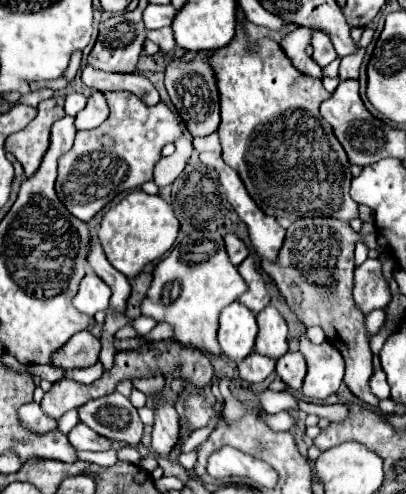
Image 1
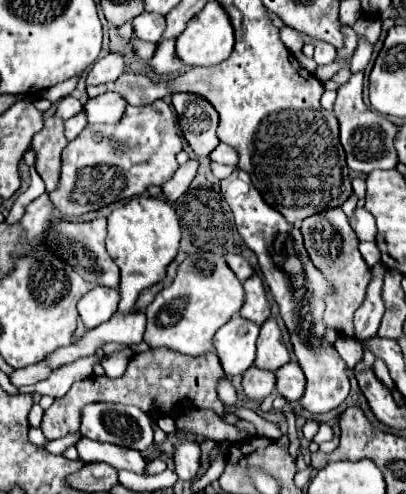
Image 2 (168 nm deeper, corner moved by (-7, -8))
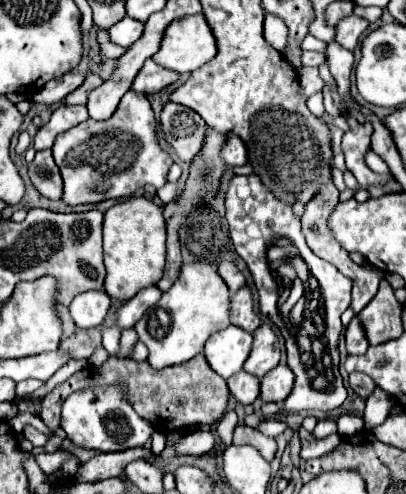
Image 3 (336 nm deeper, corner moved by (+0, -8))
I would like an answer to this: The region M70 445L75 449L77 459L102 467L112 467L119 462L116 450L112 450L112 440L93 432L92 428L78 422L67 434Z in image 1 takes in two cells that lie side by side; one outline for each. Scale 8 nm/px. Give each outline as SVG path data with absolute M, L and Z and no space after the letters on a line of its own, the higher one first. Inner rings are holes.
M80 421L70 430L67 437L75 451L102 452L110 450L112 446L112 440L93 432L92 428Z
M108 450L102 452L93 451L75 451L77 459L87 461L102 467L112 467L119 462L116 450Z

